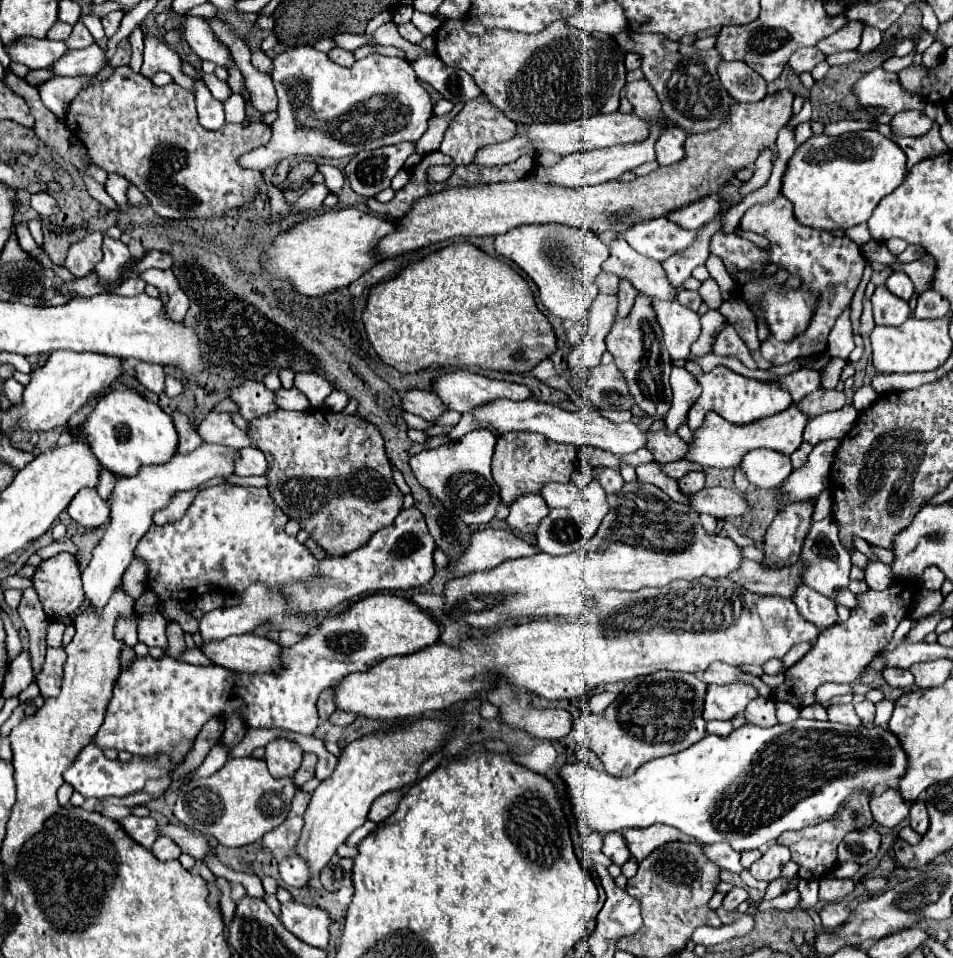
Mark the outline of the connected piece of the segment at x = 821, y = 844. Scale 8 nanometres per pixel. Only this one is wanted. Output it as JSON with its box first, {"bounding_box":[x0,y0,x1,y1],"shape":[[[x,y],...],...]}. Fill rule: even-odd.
{"bounding_box":[777,790,873,880],"shape":[[[855,790],[851,796],[847,796],[843,800],[843,804],[839,806],[839,812],[831,820],[825,820],[823,824],[817,824],[811,828],[803,828],[799,832],[783,832],[777,838],[777,844],[783,844],[791,850],[791,860],[799,866],[799,878],[817,880],[835,868],[837,846],[845,838],[845,834],[849,834],[853,830],[869,828],[871,824],[873,824],[873,816],[869,812],[869,794]]]}

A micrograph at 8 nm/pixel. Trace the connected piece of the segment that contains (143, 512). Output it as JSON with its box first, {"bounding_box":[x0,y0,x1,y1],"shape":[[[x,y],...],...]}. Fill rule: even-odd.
{"bounding_box":[83,444,239,614],"shape":[[[201,444],[197,450],[189,454],[175,454],[167,464],[163,466],[143,466],[137,476],[133,478],[119,478],[111,500],[111,520],[107,526],[105,536],[93,550],[93,558],[83,570],[83,590],[85,598],[89,600],[89,606],[101,614],[105,608],[107,600],[113,596],[115,588],[121,584],[121,578],[125,570],[129,568],[133,560],[133,550],[135,544],[141,540],[141,536],[149,530],[153,512],[161,510],[169,504],[171,496],[179,490],[193,490],[199,488],[203,482],[215,478],[215,476],[231,476],[233,474],[233,464],[239,458],[239,450],[221,446],[221,444]]]}

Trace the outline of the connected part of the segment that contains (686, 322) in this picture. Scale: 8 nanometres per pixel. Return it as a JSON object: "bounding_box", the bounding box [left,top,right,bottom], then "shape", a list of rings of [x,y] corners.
{"bounding_box":[653,300,701,360],"shape":[[[653,300],[653,304],[655,304],[657,320],[663,328],[665,346],[667,346],[671,358],[689,360],[691,358],[689,348],[701,334],[699,316],[693,310],[681,306],[677,300],[673,300],[673,302]]]}

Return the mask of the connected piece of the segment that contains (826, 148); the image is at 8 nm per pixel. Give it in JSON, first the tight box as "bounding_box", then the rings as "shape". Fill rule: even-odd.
{"bounding_box":[781,130,905,230],"shape":[[[877,130],[845,132],[841,136],[811,136],[787,162],[781,194],[793,204],[799,224],[819,230],[851,228],[867,222],[875,206],[905,178],[905,152]]]}

